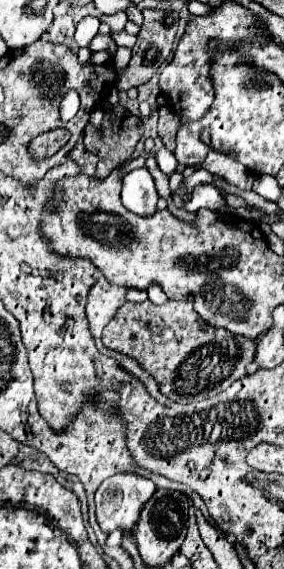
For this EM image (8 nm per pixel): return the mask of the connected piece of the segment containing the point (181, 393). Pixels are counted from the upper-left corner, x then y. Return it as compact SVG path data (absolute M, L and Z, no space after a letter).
M150 300L146 302L126 302L116 316L106 324L102 332L102 342L106 348L124 352L134 356L160 384L160 390L180 402L180 404L190 404L190 402L200 402L204 398L216 396L218 392L226 390L234 380L240 380L246 376L248 366L254 362L254 348L256 340L246 340L244 336L234 336L232 332L226 332L224 328L214 328L204 324L198 314L194 312L194 300L168 300L162 306L152 304Z

